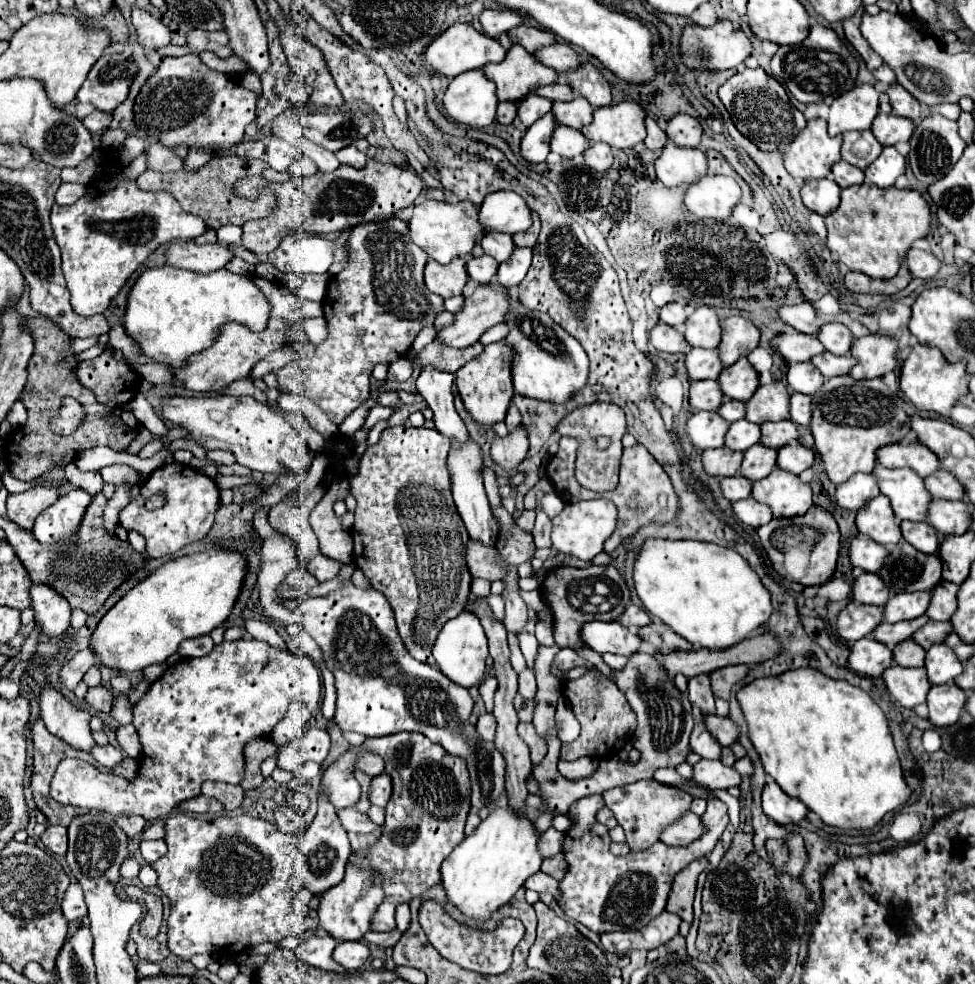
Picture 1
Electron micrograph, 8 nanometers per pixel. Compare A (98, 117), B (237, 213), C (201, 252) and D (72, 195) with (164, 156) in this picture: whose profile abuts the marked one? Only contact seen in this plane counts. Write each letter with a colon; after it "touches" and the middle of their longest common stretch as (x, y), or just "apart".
A: apart
B: touches (164, 172)
C: apart
D: apart

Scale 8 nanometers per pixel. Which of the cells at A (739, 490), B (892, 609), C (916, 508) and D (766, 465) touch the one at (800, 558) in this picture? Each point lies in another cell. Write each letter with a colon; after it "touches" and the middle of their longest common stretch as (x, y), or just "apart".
A: apart
B: apart
C: apart
D: apart

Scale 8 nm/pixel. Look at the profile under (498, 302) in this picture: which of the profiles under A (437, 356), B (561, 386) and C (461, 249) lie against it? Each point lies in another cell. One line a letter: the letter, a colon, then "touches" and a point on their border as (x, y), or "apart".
A: touches (453, 346)
B: touches (507, 310)
C: apart

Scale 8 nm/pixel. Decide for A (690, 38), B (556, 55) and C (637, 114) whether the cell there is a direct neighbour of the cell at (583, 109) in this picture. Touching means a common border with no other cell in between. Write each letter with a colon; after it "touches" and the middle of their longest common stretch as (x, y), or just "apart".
A: apart
B: apart
C: touches (589, 122)

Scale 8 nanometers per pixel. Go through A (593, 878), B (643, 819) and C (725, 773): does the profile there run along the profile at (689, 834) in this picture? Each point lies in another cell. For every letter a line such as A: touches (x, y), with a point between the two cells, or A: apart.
A: touches (692, 841)
B: touches (672, 823)
C: apart

